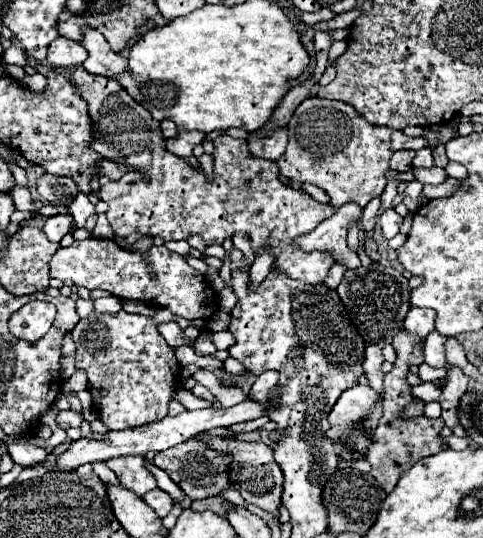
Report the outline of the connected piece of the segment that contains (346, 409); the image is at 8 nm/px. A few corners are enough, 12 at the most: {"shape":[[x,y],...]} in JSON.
{"shape":[[370,386],[348,388],[328,414],[334,444],[364,456],[362,430],[378,400]]}

